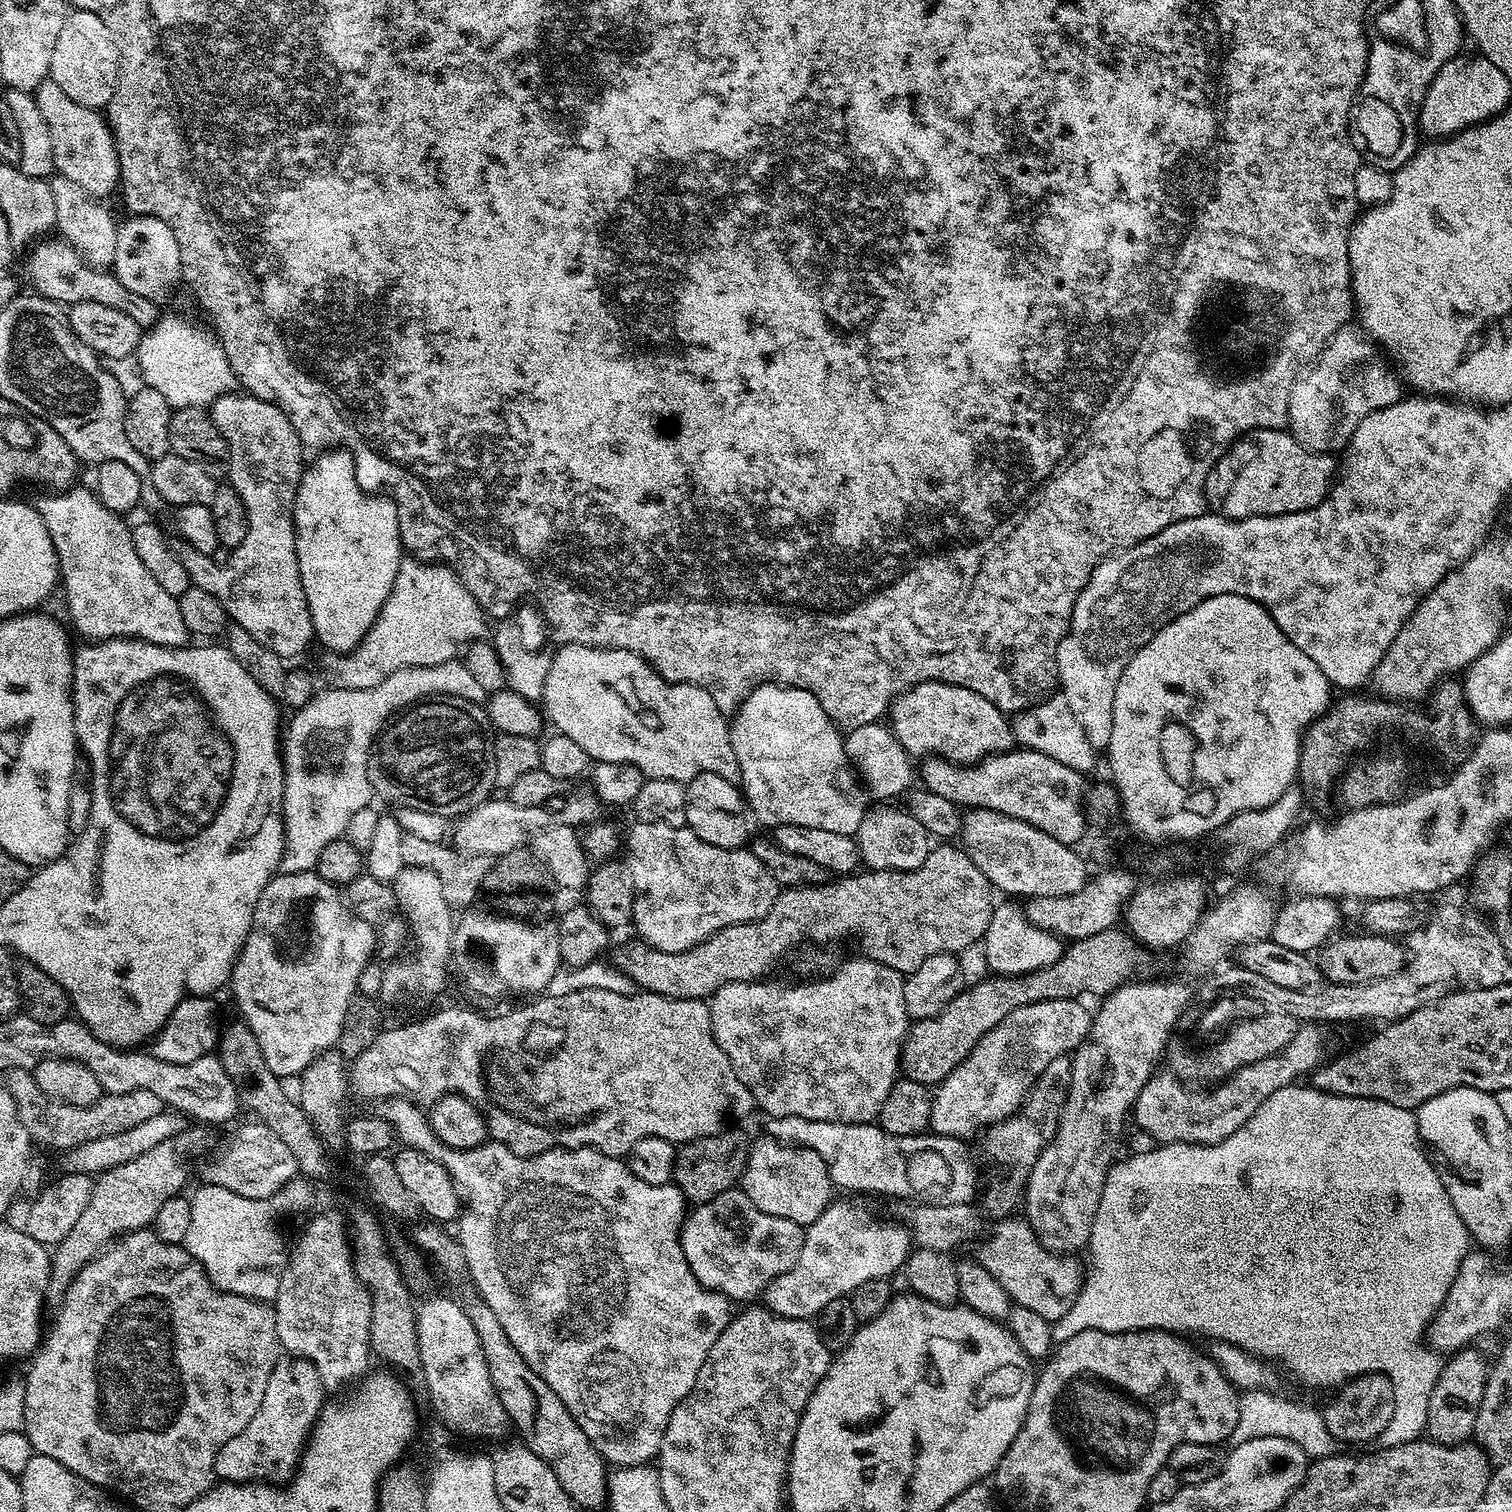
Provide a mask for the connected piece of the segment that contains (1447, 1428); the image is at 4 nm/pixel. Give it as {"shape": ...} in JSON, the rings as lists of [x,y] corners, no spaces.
{"shape":[[[1463,1348],[1445,1361],[1437,1384],[1428,1396],[1424,1428],[1427,1437],[1436,1444],[1456,1445],[1465,1443],[1472,1436],[1490,1369],[1488,1361],[1475,1348]]]}

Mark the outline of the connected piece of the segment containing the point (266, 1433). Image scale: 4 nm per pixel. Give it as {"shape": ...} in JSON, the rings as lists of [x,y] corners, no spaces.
{"shape":[[[291,1354],[281,1355],[276,1361],[274,1370],[270,1370],[270,1382],[266,1382],[266,1394],[262,1394],[262,1406],[258,1406],[258,1414],[250,1418],[246,1430],[242,1430],[218,1450],[215,1475],[221,1481],[233,1484],[247,1484],[249,1482],[284,1482],[297,1471],[300,1463],[300,1453],[304,1451],[304,1445],[312,1425],[320,1416],[320,1410],[326,1402],[326,1389],[320,1382],[320,1375],[310,1362],[301,1356]]]}

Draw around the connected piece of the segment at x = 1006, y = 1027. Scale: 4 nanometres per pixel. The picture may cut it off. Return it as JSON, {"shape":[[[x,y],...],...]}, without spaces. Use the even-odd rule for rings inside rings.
{"shape":[[[1079,999],[1034,1002],[1018,1006],[1008,1017],[1002,1018],[992,1030],[981,1038],[968,1057],[949,1076],[935,1085],[932,1096],[931,1131],[938,1135],[969,1138],[976,1131],[1012,1117],[1023,1107],[1033,1091],[1036,1080],[1046,1066],[1059,1056],[1074,1053],[1088,1037],[1093,1013],[1083,1008]]]}

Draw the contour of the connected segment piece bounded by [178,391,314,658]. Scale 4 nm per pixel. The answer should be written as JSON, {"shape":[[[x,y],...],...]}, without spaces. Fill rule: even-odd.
{"shape":[[[228,392],[211,404],[210,415],[214,426],[228,443],[226,480],[238,498],[242,498],[242,506],[246,506],[248,533],[237,548],[227,553],[228,561],[225,564],[215,564],[216,560],[211,555],[200,553],[189,546],[179,549],[180,561],[182,566],[186,566],[188,579],[195,587],[214,594],[214,598],[222,602],[231,623],[242,626],[246,634],[254,634],[254,638],[258,638],[266,650],[274,650],[274,654],[291,658],[306,651],[308,643],[314,640],[310,606],[306,602],[306,590],[302,590],[302,578],[298,570],[293,520],[295,494],[300,485],[300,475],[306,467],[306,453],[287,412],[279,404],[259,394]]]}

